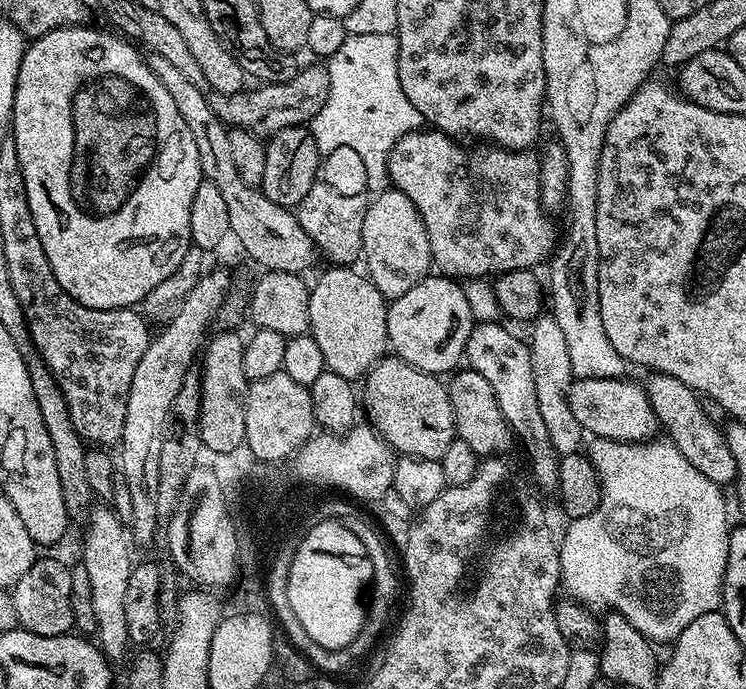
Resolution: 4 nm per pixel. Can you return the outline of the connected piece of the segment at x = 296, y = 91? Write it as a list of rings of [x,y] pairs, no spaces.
[[[312,62],[309,68],[301,67],[292,80],[285,84],[264,84],[256,89],[245,90],[233,96],[211,97],[212,108],[218,118],[233,128],[245,128],[261,138],[271,138],[278,130],[286,130],[295,124],[307,125],[326,106],[330,94],[330,74],[320,62]]]

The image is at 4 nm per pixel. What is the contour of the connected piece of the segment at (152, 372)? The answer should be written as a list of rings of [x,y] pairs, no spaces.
[[[226,269],[205,271],[194,290],[190,290],[190,294],[186,294],[184,301],[175,309],[168,326],[158,336],[153,335],[149,339],[146,354],[142,354],[142,359],[134,370],[134,382],[130,382],[130,398],[126,398],[126,422],[122,422],[118,445],[118,472],[130,486],[133,510],[130,535],[133,541],[154,539],[156,523],[161,523],[162,518],[158,514],[158,478],[164,431],[168,429],[168,418],[174,406],[174,398],[178,398],[186,374],[193,371],[192,359],[195,356],[197,359],[205,343],[204,331],[210,326],[213,327],[216,312],[230,295],[228,287],[231,284],[232,280],[228,277]]]

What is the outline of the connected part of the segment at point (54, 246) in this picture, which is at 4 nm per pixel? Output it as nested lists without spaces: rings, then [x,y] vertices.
[[[92,27],[59,28],[53,32],[48,32],[44,36],[35,37],[25,47],[24,57],[22,58],[22,70],[18,70],[18,86],[14,94],[14,110],[12,111],[10,136],[16,142],[16,157],[22,166],[22,178],[26,178],[26,198],[30,198],[30,214],[34,214],[34,226],[38,226],[38,238],[42,242],[42,250],[46,250],[46,259],[50,261],[50,270],[54,270],[54,278],[58,278],[58,286],[62,286],[62,290],[66,290],[66,294],[70,294],[70,298],[74,298],[78,303],[87,308],[97,308],[98,310],[131,308],[139,305],[143,301],[144,296],[150,294],[150,290],[154,286],[158,286],[158,282],[166,282],[166,278],[170,278],[170,274],[174,274],[174,270],[178,270],[178,266],[182,266],[189,248],[193,247],[192,235],[190,234],[190,202],[194,202],[194,190],[198,190],[202,179],[200,163],[198,162],[198,146],[194,146],[194,137],[190,135],[190,130],[187,128],[182,114],[178,114],[178,106],[174,106],[174,98],[170,98],[166,86],[162,86],[162,82],[158,82],[158,78],[150,70],[147,59],[143,55],[140,57],[141,49],[135,43],[129,42],[115,31],[107,30],[108,32],[103,32],[100,28]]]

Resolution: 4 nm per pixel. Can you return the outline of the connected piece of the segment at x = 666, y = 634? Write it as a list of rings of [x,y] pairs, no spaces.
[[[597,438],[592,444],[590,451],[592,465],[596,468],[596,473],[600,479],[600,501],[598,506],[586,518],[578,518],[571,521],[567,526],[568,533],[564,536],[564,541],[559,541],[560,549],[560,578],[563,587],[568,587],[568,592],[572,596],[580,599],[581,605],[589,609],[604,608],[622,614],[634,630],[638,630],[646,639],[652,641],[653,645],[671,645],[694,622],[694,618],[702,618],[702,614],[719,612],[722,608],[724,598],[724,575],[726,574],[726,558],[728,557],[728,534],[730,523],[728,524],[728,508],[724,505],[725,489],[721,485],[710,482],[706,474],[701,474],[699,470],[694,470],[686,458],[673,446],[671,440],[667,438],[653,438],[643,444],[623,444]]]

